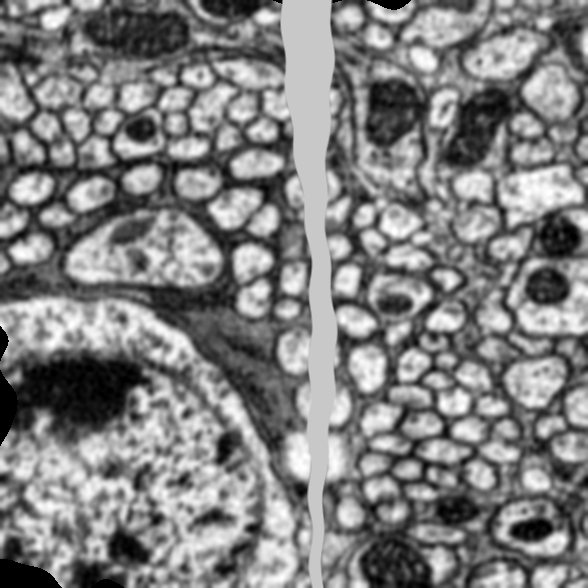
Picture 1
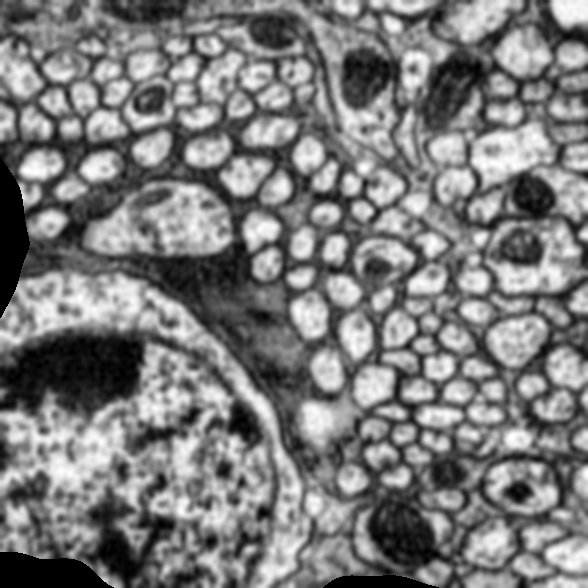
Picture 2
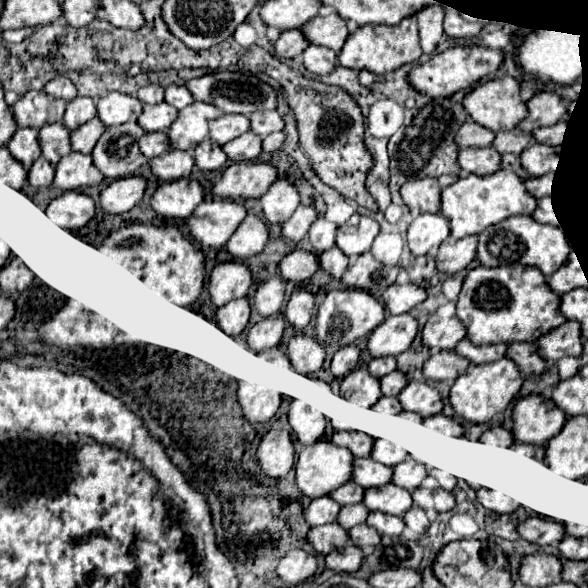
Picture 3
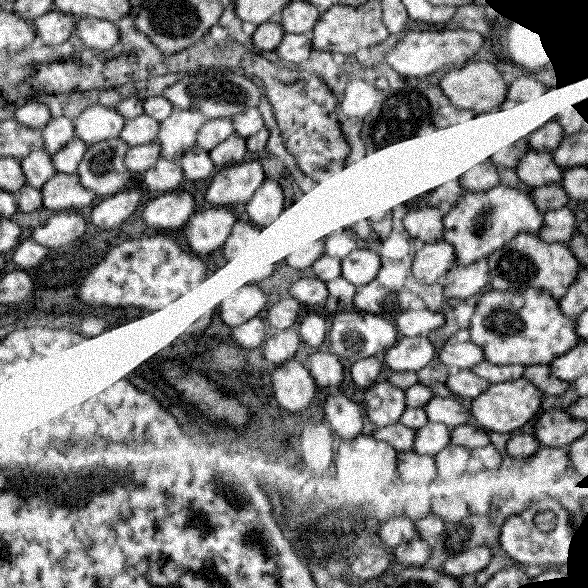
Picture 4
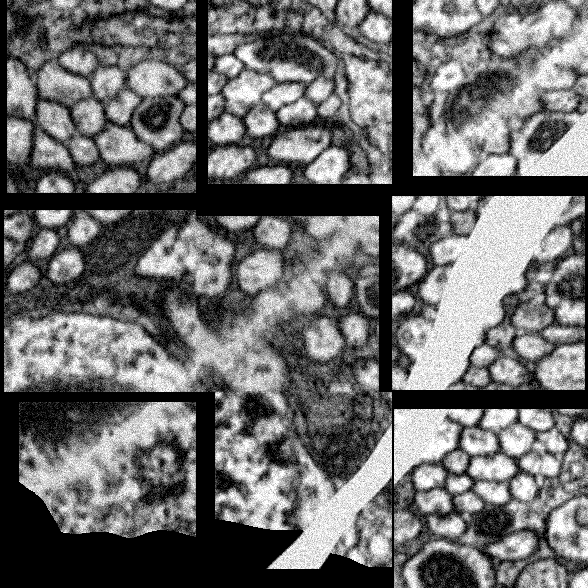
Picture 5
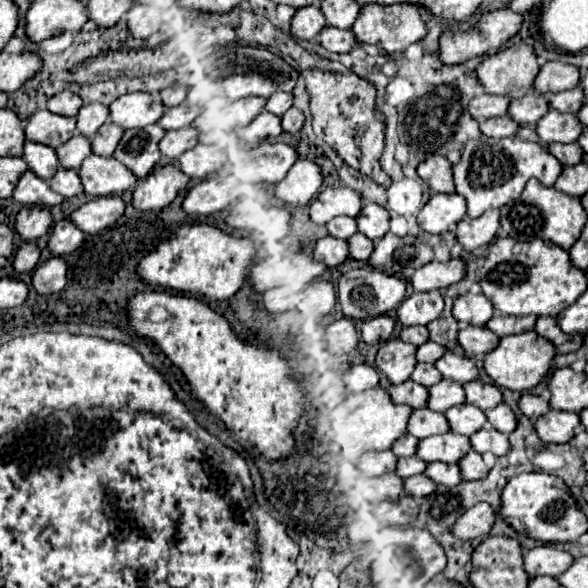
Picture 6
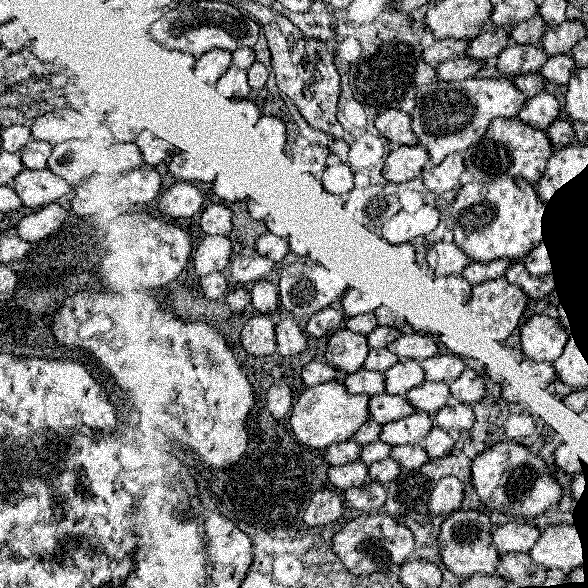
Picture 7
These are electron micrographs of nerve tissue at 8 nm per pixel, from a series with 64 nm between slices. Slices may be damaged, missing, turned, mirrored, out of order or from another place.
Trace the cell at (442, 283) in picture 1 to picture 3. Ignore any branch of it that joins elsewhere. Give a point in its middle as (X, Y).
(401, 298)

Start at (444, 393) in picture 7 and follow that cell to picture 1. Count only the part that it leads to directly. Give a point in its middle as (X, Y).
(470, 430)

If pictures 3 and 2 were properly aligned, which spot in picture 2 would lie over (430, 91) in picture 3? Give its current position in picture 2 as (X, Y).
(462, 37)

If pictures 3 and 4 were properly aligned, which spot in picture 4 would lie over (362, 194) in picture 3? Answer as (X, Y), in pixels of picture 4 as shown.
(360, 228)

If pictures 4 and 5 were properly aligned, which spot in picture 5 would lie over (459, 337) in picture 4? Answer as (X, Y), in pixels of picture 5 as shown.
(528, 300)

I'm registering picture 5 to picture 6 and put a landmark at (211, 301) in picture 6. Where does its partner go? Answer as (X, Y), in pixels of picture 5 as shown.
(208, 296)

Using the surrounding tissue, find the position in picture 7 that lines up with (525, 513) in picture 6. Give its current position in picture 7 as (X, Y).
(487, 488)

